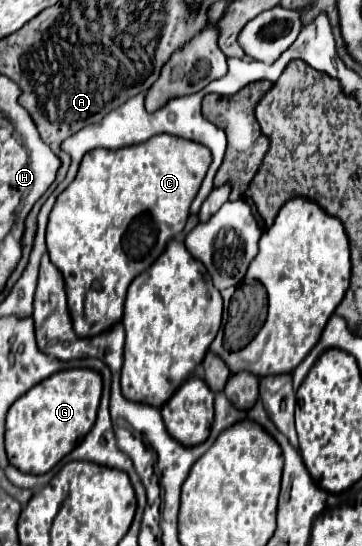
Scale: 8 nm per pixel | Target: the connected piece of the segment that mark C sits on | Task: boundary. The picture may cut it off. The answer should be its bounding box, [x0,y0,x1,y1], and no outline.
[47,135,209,337]

